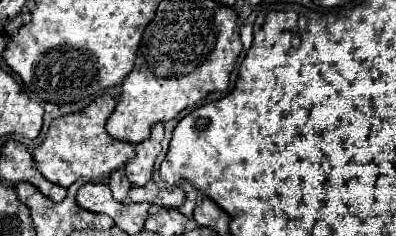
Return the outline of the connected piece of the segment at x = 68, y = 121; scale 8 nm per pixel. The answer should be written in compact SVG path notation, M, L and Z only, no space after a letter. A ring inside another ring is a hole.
M102 95L96 101L92 101L86 109L54 119L50 123L44 143L40 143L32 153L32 159L36 161L36 169L48 181L52 181L60 187L66 187L66 189L82 177L96 179L96 177L108 175L116 169L122 169L126 165L126 161L134 157L134 147L130 143L110 137L104 129L108 117L114 111L114 105L116 103L110 95Z

